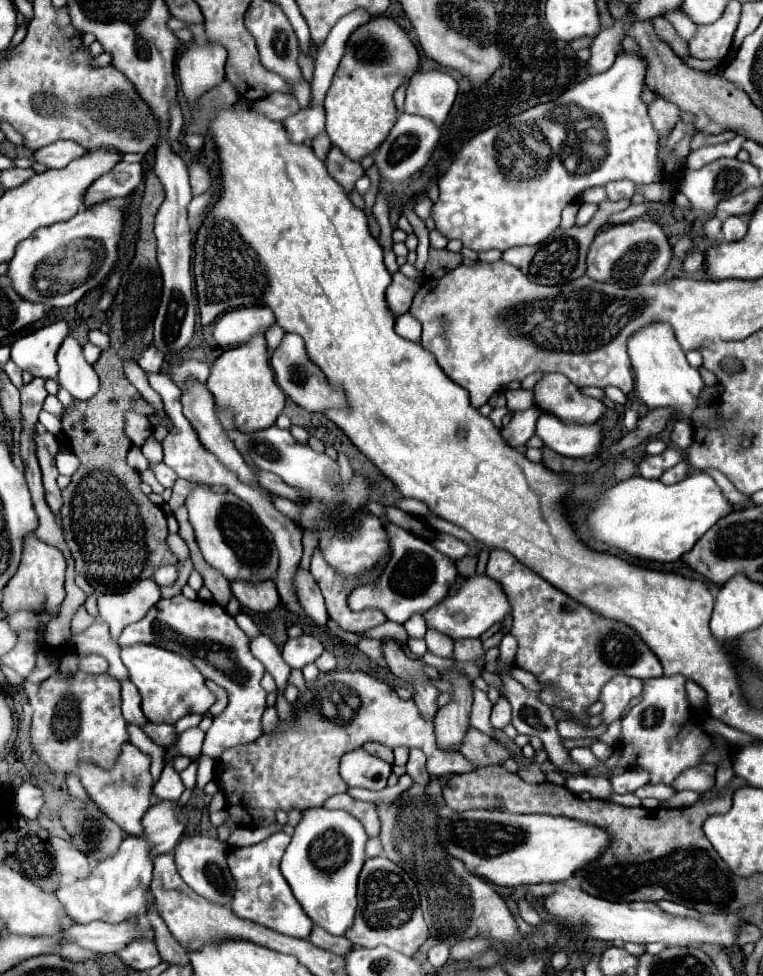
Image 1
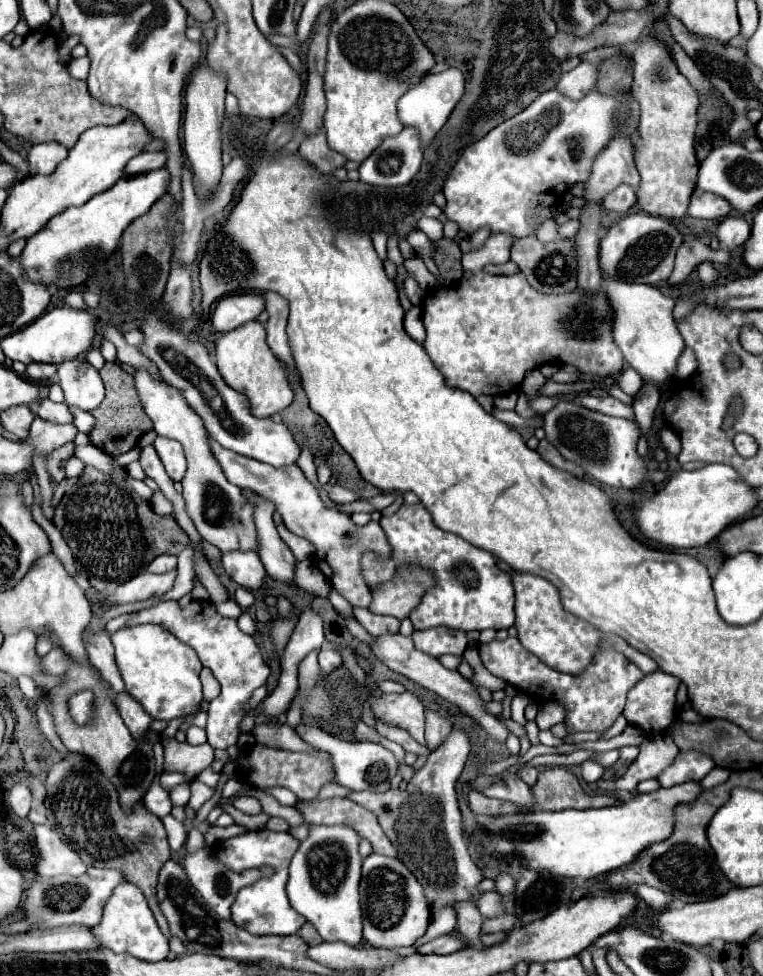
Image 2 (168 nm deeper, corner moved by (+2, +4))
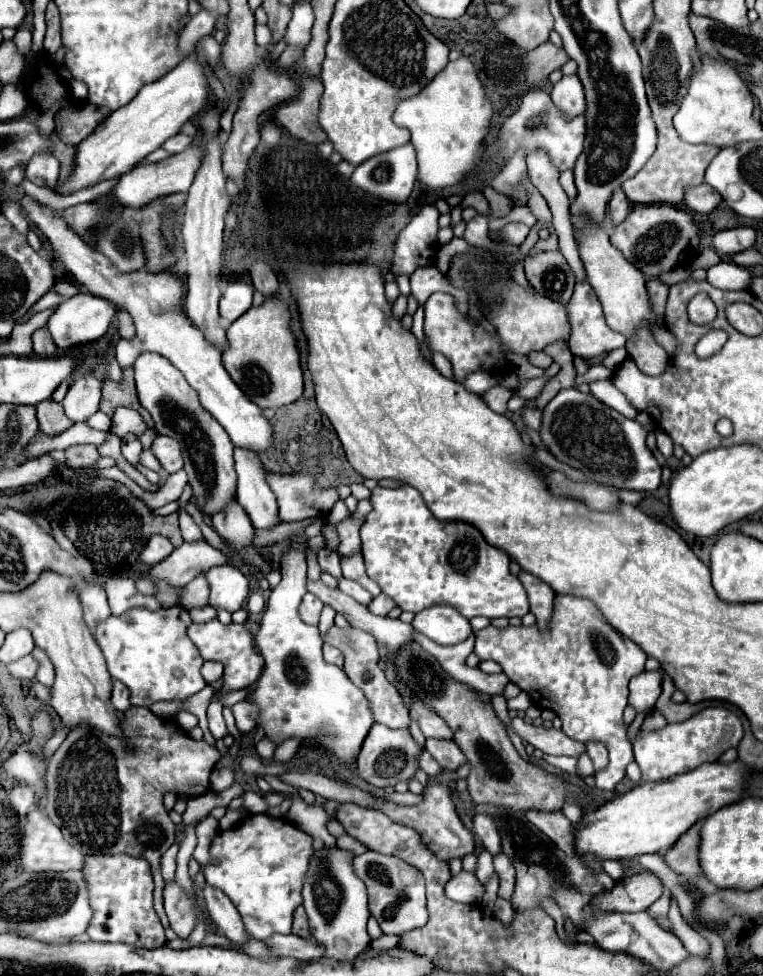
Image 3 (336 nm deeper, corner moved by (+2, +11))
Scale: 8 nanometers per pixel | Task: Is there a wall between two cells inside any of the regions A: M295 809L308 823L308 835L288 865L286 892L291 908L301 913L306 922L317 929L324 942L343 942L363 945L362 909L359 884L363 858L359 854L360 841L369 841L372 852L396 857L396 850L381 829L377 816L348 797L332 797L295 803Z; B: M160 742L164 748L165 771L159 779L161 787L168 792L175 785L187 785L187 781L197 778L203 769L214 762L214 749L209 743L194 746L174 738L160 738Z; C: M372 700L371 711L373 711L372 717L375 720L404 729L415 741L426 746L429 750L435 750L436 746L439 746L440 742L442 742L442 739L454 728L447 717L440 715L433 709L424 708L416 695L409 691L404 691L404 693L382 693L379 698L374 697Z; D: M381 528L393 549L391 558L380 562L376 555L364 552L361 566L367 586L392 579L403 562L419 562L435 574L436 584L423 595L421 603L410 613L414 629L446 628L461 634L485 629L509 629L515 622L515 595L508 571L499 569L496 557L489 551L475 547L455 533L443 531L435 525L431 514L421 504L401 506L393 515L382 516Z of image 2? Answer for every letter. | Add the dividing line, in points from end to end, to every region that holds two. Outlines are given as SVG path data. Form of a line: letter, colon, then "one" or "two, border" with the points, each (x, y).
A: two, border (309, 826), (314, 823), (346, 823), (362, 839)
B: two, border (164, 771), (181, 771), (187, 780)
C: two, border (424, 708), (423, 736), (426, 745)
D: one

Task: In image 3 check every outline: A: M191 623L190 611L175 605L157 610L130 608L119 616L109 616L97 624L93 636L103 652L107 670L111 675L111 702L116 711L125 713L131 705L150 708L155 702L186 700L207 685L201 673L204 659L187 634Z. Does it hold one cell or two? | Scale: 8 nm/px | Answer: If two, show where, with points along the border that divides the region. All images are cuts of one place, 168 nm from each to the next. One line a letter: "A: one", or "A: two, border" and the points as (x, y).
A: two, border (112, 679), (118, 679), (126, 687), (129, 692), (129, 701), (132, 704)

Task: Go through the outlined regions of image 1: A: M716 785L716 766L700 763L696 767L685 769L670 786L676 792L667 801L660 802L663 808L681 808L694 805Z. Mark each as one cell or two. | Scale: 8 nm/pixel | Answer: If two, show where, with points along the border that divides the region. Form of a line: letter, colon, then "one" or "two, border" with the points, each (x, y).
A: two, border (676, 792), (684, 789), (703, 792)

